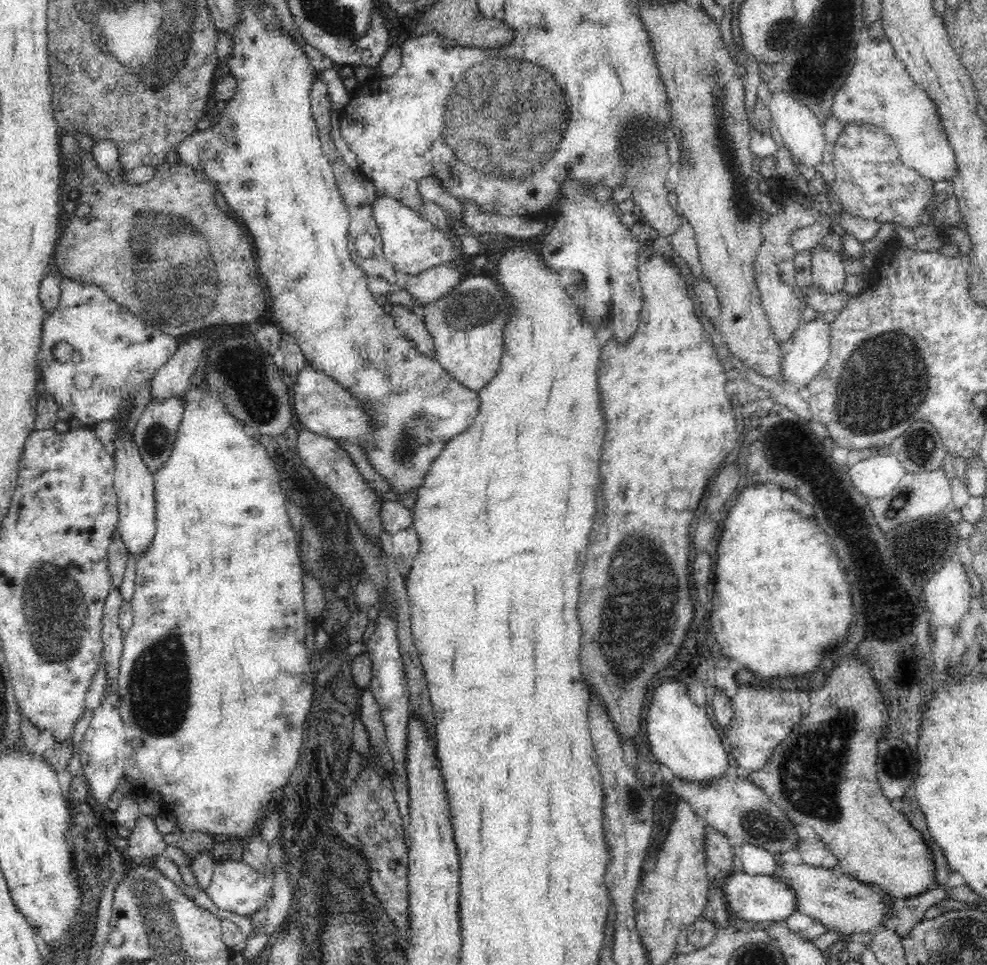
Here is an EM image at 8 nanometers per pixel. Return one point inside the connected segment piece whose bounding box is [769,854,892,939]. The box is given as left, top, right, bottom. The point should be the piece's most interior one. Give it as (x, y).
(833, 898)

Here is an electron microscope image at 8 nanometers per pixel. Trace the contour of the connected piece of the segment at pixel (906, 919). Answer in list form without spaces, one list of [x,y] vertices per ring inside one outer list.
[[[938,885],[932,890],[924,891],[922,895],[916,895],[910,900],[903,901],[898,910],[895,934],[901,936],[903,940],[905,934],[923,919],[923,914],[928,908],[934,907],[938,902],[946,899],[948,899],[946,885]]]

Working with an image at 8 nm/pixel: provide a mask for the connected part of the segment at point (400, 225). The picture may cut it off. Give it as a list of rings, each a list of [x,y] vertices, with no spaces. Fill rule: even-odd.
[[[377,198],[374,200],[372,214],[376,221],[381,243],[386,260],[392,265],[393,270],[409,275],[419,275],[441,265],[454,263],[459,251],[459,241],[454,237],[448,239],[444,231],[436,228],[434,224],[422,212],[416,212],[412,208],[392,198]]]

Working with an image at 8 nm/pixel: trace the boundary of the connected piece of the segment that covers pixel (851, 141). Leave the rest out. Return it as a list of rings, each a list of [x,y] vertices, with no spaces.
[[[854,124],[844,127],[833,146],[833,166],[835,170],[835,182],[832,190],[835,199],[842,204],[843,212],[852,216],[858,216],[864,220],[876,222],[891,222],[902,225],[904,228],[916,228],[916,226],[932,225],[933,213],[937,208],[928,210],[928,204],[934,198],[934,182],[932,179],[924,179],[920,173],[908,168],[899,157],[899,150],[892,137],[884,133],[880,128],[870,124]]]

